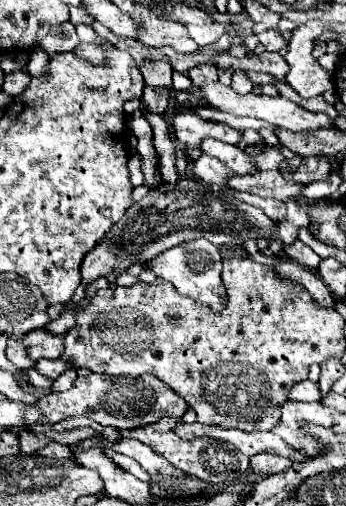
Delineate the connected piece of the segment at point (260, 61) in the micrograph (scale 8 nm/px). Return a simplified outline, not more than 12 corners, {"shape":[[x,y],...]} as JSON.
{"shape":[[224,52],[214,66],[266,72],[278,80],[288,62],[278,52],[232,58]]}

